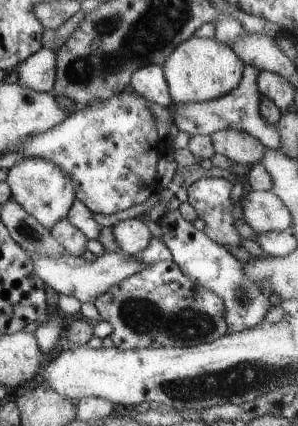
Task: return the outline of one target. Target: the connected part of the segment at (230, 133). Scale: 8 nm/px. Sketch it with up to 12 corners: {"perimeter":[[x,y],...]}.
{"perimeter":[[239,130],[210,135],[214,151],[234,164],[259,163],[265,147]]}

